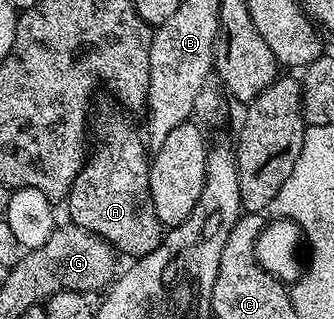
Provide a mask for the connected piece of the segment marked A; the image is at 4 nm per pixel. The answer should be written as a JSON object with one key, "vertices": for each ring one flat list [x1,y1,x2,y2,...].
{"vertices":[[114,107,103,111,96,122,94,119,93,151,71,187,65,207,71,215,70,223,100,236,116,253,138,258,163,243,165,225,157,218,157,210,153,210,153,194,149,190,151,166,144,137,135,133,135,124,127,117,130,115,122,107]]}

